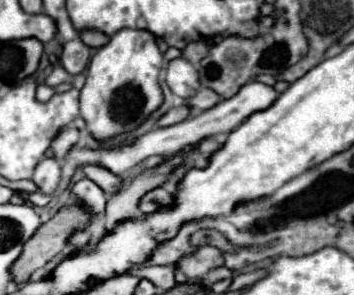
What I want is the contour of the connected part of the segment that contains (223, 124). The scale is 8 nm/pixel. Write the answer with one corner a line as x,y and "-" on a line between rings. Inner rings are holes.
246,83
234,97
230,99
224,99
220,103
216,103
216,107
208,109
208,111
202,111
198,115
192,115
190,119
182,121
182,123
176,123
176,125
170,125
170,127
164,127
164,129
156,129
156,131
150,131
146,133
144,137
136,139
132,145
124,145
122,149
110,149
110,153
96,153
92,149
78,149
74,147
62,161
62,183
58,187
58,191
64,191
74,169
76,167
82,167
82,165
88,165
88,163
96,163
96,165
102,165
106,169
110,169
112,173
116,175
122,175
124,171
132,169
134,165
138,165
142,159
148,159
152,155
172,155
184,147
190,147
198,141
202,141
204,137
212,137
212,135
226,135
230,133
232,129
236,129
246,117
250,117
254,111
262,111
262,109
268,109
274,101
276,101
278,93
264,85
264,83

